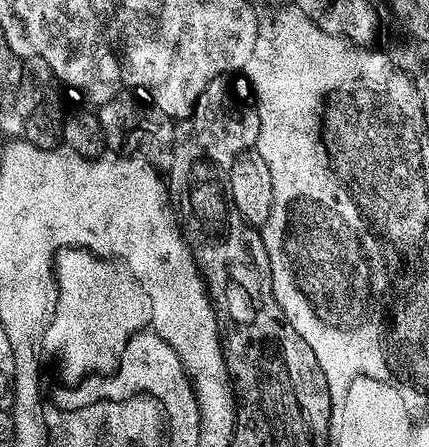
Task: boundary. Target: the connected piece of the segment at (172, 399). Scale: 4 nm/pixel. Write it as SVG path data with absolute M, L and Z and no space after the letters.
M141 330L131 336L113 372L87 376L79 383L82 392L62 392L62 396L58 396L58 400L52 404L53 408L62 412L78 413L92 400L102 406L120 404L124 400L146 402L156 398L164 416L170 422L170 412L190 412L190 404L198 401L194 393L194 383L190 381L176 350L172 350L172 346L168 346L168 342L164 342L164 338L157 336L153 330Z

